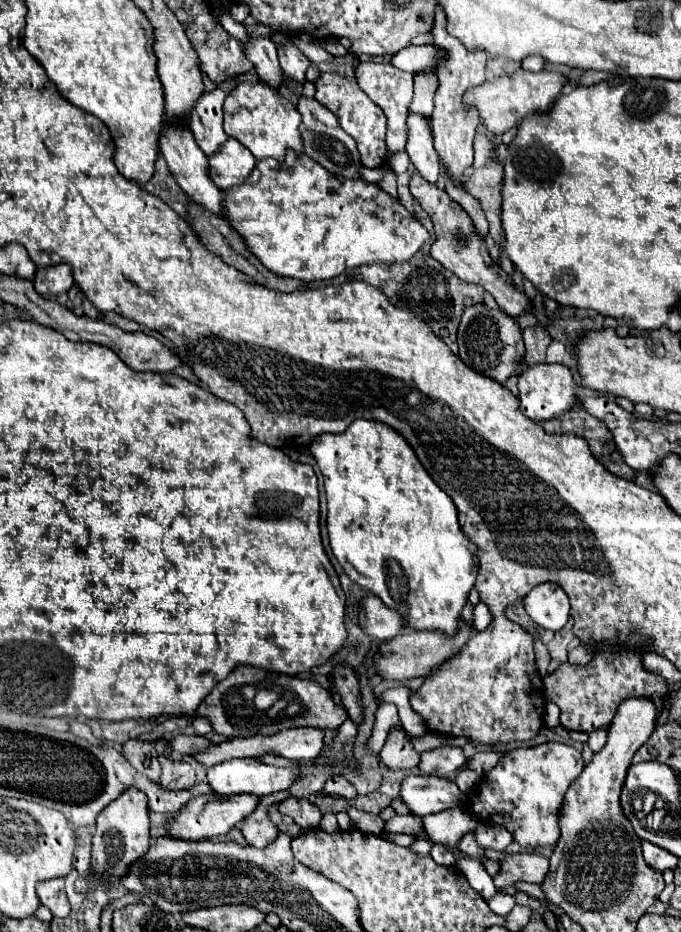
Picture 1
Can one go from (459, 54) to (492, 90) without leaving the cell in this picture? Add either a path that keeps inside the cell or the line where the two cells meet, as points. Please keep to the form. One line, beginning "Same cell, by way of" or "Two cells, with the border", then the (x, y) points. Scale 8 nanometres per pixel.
Two cells, with the border (480, 118), (477, 108), (468, 106), (464, 102), (464, 96), (468, 90), (486, 83), (488, 78)

